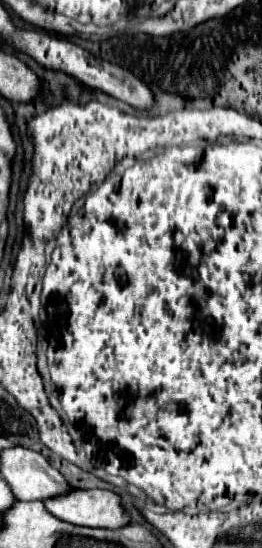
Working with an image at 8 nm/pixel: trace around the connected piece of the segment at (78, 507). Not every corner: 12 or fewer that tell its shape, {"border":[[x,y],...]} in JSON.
{"border":[[72,490],[44,500],[56,518],[76,526],[130,524],[120,494]]}

